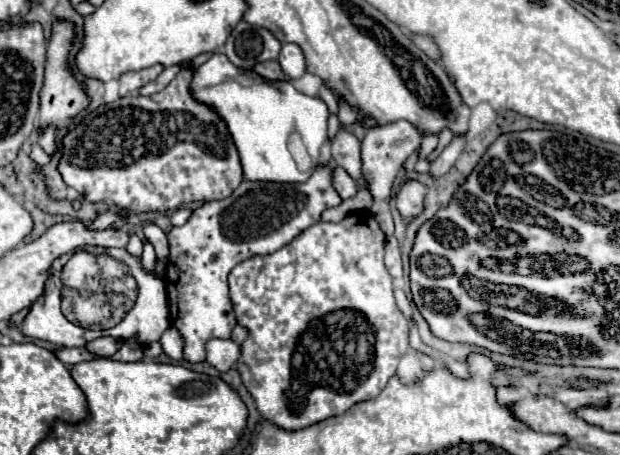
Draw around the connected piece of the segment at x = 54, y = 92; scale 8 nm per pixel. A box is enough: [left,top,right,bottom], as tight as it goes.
[38,21,88,127]

